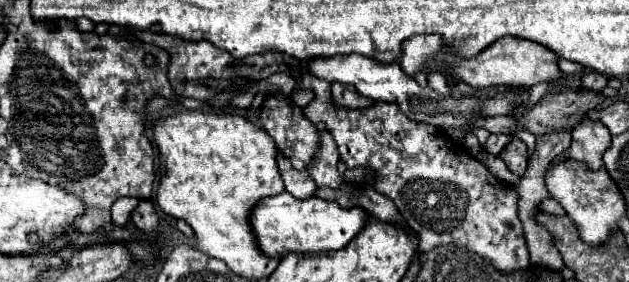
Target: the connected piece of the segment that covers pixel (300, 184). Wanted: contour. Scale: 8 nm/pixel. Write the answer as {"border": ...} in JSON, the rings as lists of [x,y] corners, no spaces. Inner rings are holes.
{"border":[[[280,153],[276,155],[276,163],[278,163],[278,171],[282,175],[282,181],[284,181],[284,189],[292,197],[296,197],[296,199],[308,199],[308,197],[314,195],[316,185],[314,185],[314,181],[310,181],[310,177],[308,177],[308,173],[304,169],[302,171],[294,169],[290,165],[290,161],[286,161],[286,157],[282,157]]]}

